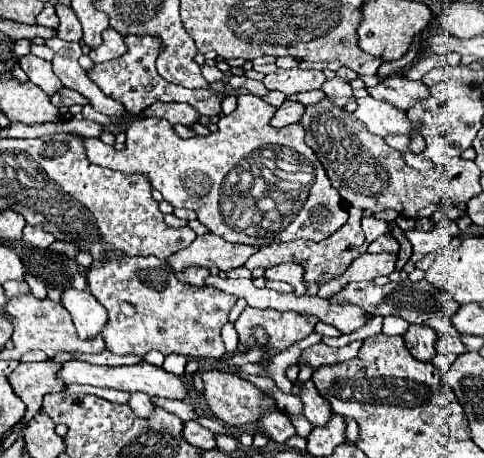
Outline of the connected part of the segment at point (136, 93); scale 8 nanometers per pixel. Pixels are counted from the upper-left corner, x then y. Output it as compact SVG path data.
M124 36L124 42L128 46L128 52L112 62L102 62L102 64L96 64L88 76L98 84L98 88L120 100L124 104L124 108L130 112L130 114L138 114L142 112L144 108L148 108L150 104L154 102L186 102L190 106L194 106L200 114L206 114L206 116L216 116L220 114L220 98L208 90L188 90L188 88L182 88L182 86L176 86L176 84L170 84L166 82L158 72L156 72L156 56L158 56L158 50L162 48L160 40L158 38L152 38L152 36Z

